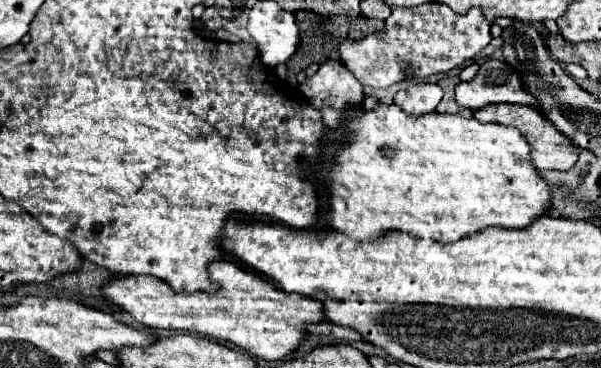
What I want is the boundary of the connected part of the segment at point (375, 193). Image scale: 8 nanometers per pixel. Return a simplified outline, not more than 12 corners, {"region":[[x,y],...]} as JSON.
{"region":[[353,110],[331,228],[441,244],[551,206],[517,128]]}

